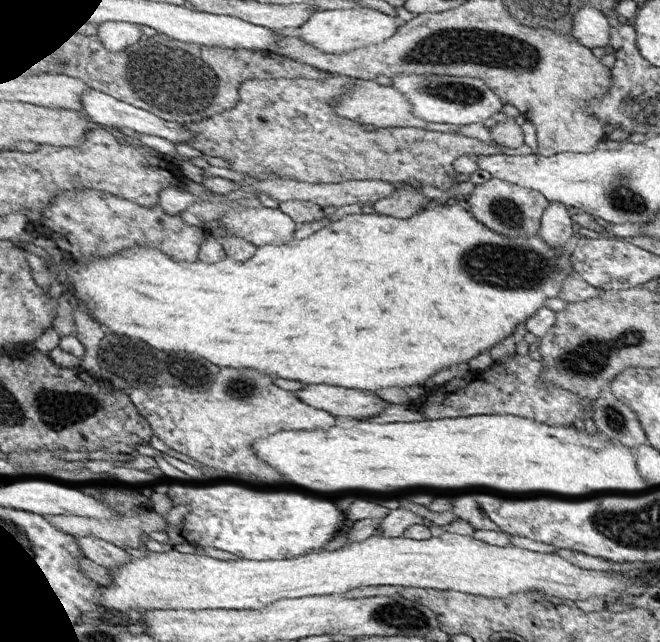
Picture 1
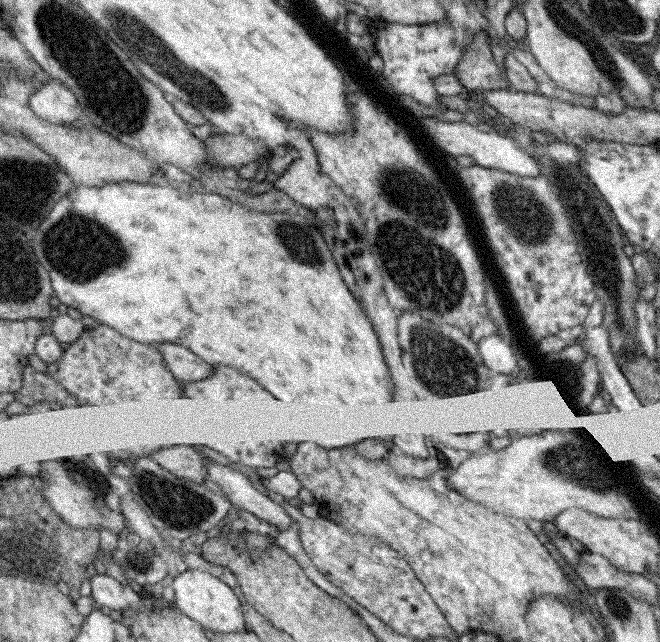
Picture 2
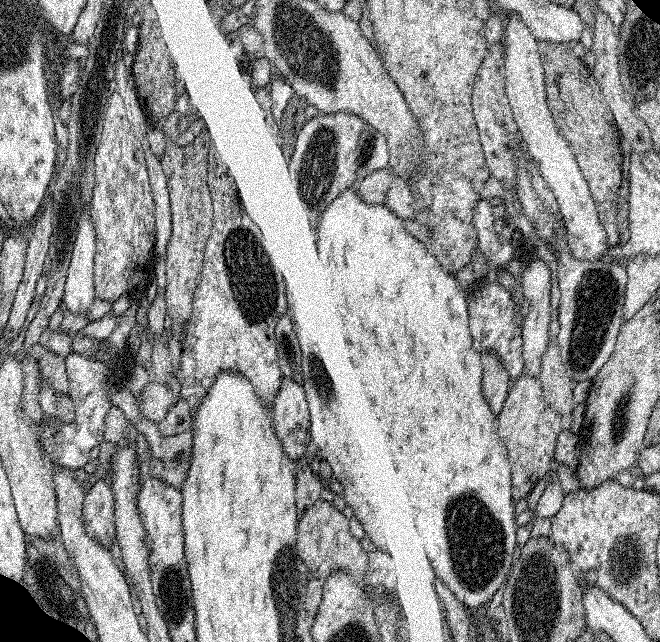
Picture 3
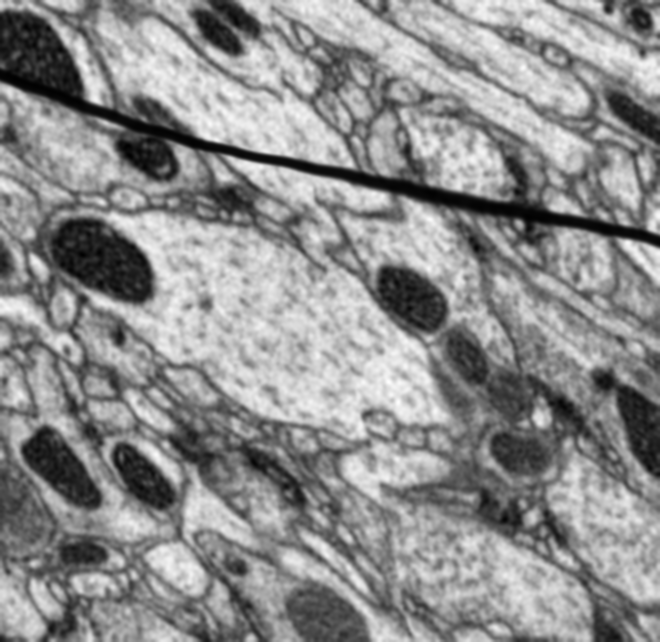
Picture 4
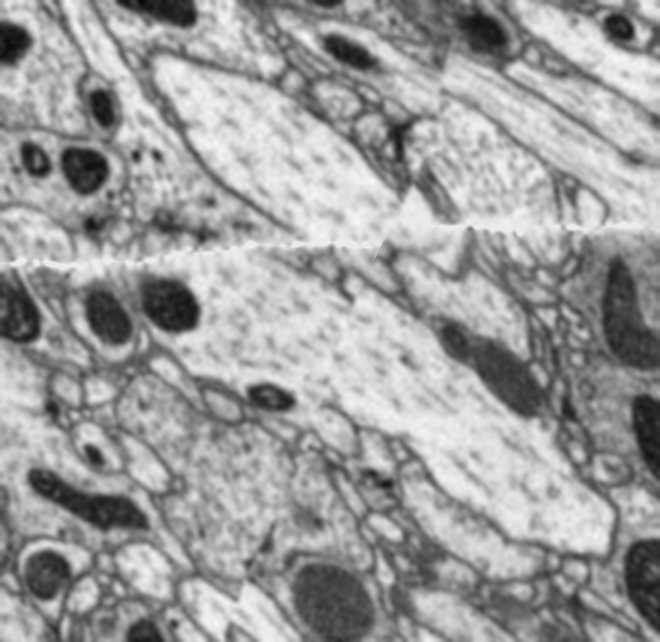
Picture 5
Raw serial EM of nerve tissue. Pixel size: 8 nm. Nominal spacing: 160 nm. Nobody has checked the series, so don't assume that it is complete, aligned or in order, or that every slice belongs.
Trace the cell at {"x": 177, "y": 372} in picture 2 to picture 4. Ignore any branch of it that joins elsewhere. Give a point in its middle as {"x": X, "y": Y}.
{"x": 191, "y": 384}

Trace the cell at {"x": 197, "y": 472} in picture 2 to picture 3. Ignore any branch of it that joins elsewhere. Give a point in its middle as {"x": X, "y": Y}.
{"x": 557, "y": 389}

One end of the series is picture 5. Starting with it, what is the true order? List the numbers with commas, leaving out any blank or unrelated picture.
5, 1, 4, 3, 2

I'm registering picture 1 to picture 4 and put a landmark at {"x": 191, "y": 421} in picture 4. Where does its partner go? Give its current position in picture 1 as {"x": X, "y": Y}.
{"x": 401, "y": 167}

